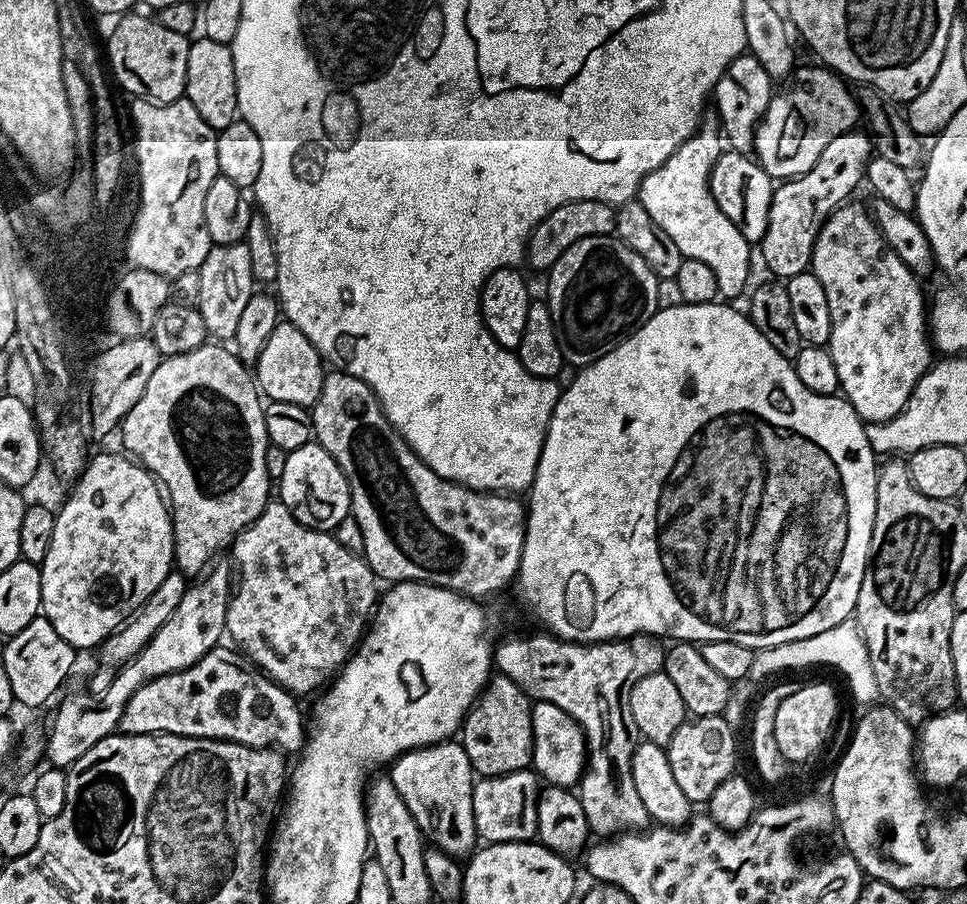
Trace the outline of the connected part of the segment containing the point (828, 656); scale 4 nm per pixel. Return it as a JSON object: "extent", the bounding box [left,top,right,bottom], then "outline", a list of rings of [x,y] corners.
{"extent":[747,622,877,706],"outline":[[[852,622],[839,624],[830,630],[822,630],[822,634],[814,634],[810,638],[782,642],[782,646],[759,649],[747,676],[757,682],[763,682],[767,676],[772,676],[775,672],[784,672],[787,668],[808,668],[811,664],[829,664],[830,667],[837,668],[848,679],[848,688],[852,691],[853,698],[858,703],[864,704],[863,706],[871,705],[877,699],[870,654],[866,650],[866,642],[862,634]]]}

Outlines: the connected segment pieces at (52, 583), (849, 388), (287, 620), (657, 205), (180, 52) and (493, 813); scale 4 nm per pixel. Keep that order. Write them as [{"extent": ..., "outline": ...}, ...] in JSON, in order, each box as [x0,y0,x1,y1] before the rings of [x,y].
[{"extent":[40,452,172,649],"outline":[[[120,452],[93,455],[71,490],[55,513],[52,538],[40,564],[41,613],[73,648],[95,649],[148,600],[172,571],[172,517],[155,476],[142,464]]]},{"extent":[810,203,934,423],"outline":[[[852,203],[841,204],[825,220],[814,242],[810,271],[822,282],[830,306],[830,338],[826,347],[830,358],[834,358],[834,370],[838,370],[839,391],[861,420],[886,423],[904,411],[915,386],[934,364],[926,296],[924,300],[918,277],[888,248],[869,209]]]},{"extent":[224,502,378,698],"outline":[[[269,502],[262,510],[262,514],[258,514],[256,521],[250,527],[243,528],[237,534],[235,540],[230,545],[231,552],[233,558],[236,559],[236,568],[240,571],[240,581],[237,584],[235,581],[234,591],[231,593],[228,601],[228,613],[224,623],[227,635],[229,637],[232,635],[240,643],[238,645],[239,651],[259,671],[263,672],[268,679],[273,680],[275,684],[279,684],[285,692],[290,692],[297,697],[303,698],[307,692],[312,692],[315,688],[321,687],[320,689],[323,689],[339,673],[340,669],[344,667],[352,653],[356,651],[356,646],[364,639],[364,633],[376,611],[378,603],[376,584],[378,585],[378,577],[372,571],[372,567],[368,565],[363,555],[356,555],[345,546],[340,545],[332,532],[320,532],[316,528],[307,528],[305,524],[298,522],[298,518],[294,518],[294,514],[285,504],[279,502]]]},{"extent":[638,119,750,298],"outline":[[[705,119],[695,134],[686,138],[658,170],[642,178],[638,199],[642,206],[666,230],[666,235],[674,241],[674,246],[689,260],[706,262],[718,280],[720,296],[735,298],[743,293],[747,286],[750,270],[750,245],[742,238],[742,230],[718,210],[718,202],[710,194],[710,174],[714,162],[718,162],[722,151],[722,132],[715,119]]]},{"extent":[106,12,190,104],"outline":[[[139,12],[125,13],[115,21],[116,29],[112,32],[112,37],[108,40],[108,56],[106,52],[106,60],[110,65],[110,72],[116,75],[116,80],[125,88],[128,92],[133,92],[131,95],[136,98],[143,98],[150,100],[154,104],[169,104],[175,100],[181,99],[184,96],[184,87],[186,86],[186,58],[188,57],[188,45],[190,43],[189,37],[183,36],[182,34],[174,34],[174,30],[166,30],[166,26],[162,26],[159,19],[153,18],[152,20],[148,16],[138,14]]]},{"extent":[472,767,542,844],"outline":[[[531,767],[501,776],[486,776],[472,785],[474,798],[474,826],[481,841],[489,844],[531,841],[536,836],[538,810],[536,799],[540,797],[542,781]]]}]

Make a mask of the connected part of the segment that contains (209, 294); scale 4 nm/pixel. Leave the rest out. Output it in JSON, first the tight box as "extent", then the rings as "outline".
{"extent":[195,242,254,342],"outline":[[[243,242],[215,245],[210,254],[206,254],[206,262],[202,262],[196,278],[195,303],[202,314],[208,336],[220,342],[231,341],[234,330],[238,330],[242,309],[254,294],[250,250]]]}

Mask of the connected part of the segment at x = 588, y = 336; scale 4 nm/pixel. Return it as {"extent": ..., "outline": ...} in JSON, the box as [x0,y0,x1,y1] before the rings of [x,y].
{"extent":[546,235,658,366],"outline":[[[615,235],[587,236],[570,246],[547,273],[546,303],[569,364],[583,366],[610,354],[658,311],[656,275]]]}

